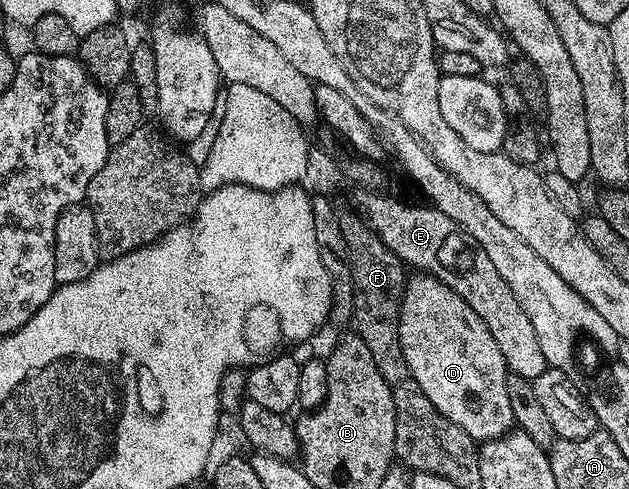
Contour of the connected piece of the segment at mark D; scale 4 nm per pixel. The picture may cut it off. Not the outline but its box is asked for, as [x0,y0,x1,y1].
[398,272,514,444]

